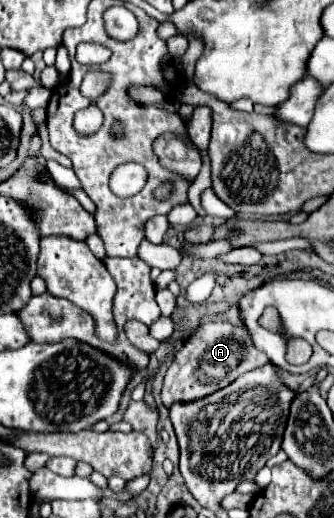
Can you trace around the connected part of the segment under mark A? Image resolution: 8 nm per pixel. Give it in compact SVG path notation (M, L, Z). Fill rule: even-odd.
M204 323L198 325L194 329L190 329L190 333L184 339L182 349L178 349L174 353L174 361L166 371L164 377L164 385L162 385L162 405L166 409L170 409L174 403L188 403L188 401L198 401L198 397L208 397L208 393L216 393L220 389L224 389L226 385L230 385L232 381L236 381L240 375L260 367L268 363L268 357L264 353L260 353L250 339L250 333L244 325L232 325L232 323Z

